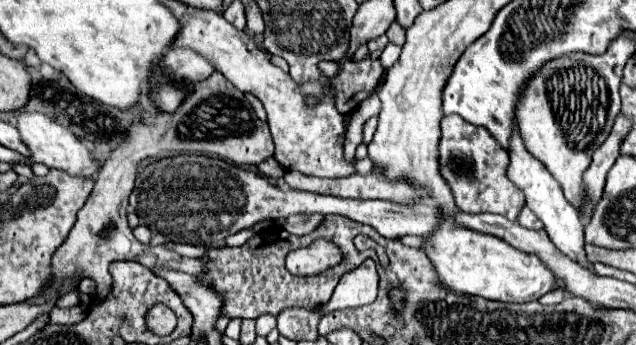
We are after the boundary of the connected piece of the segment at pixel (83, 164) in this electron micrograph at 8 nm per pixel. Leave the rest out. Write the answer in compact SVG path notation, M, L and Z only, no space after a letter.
M16 112L16 130L24 146L30 150L34 162L42 162L48 168L62 168L74 176L92 176L96 170L96 162L86 146L78 142L78 138L52 118L42 112Z

